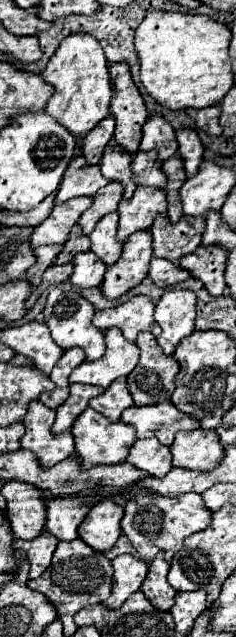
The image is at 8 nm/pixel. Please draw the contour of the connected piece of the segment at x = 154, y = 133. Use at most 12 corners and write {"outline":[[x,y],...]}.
{"outline":[[158,113],[144,123],[140,151],[158,147],[160,163],[178,151],[172,125]]}

